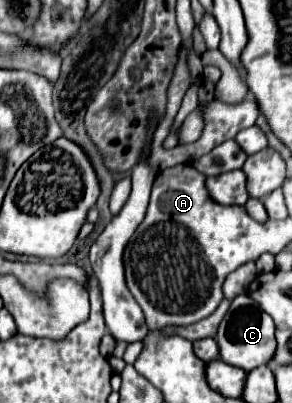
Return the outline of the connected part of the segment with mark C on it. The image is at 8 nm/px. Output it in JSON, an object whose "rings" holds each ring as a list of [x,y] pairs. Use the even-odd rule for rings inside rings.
{"rings":[[[246,293],[238,295],[232,303],[230,309],[226,311],[226,317],[222,319],[218,327],[218,349],[220,349],[220,359],[228,365],[242,367],[244,371],[252,371],[260,365],[266,365],[276,349],[276,339],[274,339],[274,321],[268,313],[264,313],[256,301],[252,301]]]}

